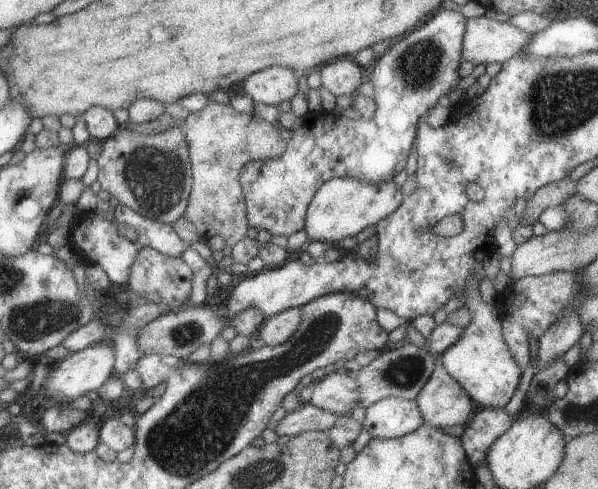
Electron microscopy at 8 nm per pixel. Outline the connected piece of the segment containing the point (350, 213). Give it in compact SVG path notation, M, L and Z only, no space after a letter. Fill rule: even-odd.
M350 177L330 179L318 189L309 204L304 225L308 241L319 240L329 247L339 247L344 238L357 236L364 228L374 226L390 216L402 204L403 198L401 187L393 181L362 184Z

